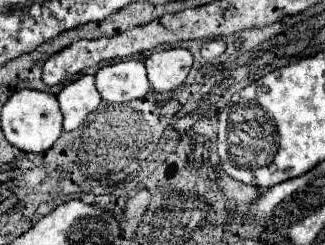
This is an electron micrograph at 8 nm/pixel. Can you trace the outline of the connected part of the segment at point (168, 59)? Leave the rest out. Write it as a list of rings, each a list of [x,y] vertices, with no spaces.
[[[168,49],[146,57],[148,81],[154,91],[172,91],[184,83],[192,67],[192,55],[188,49]]]

